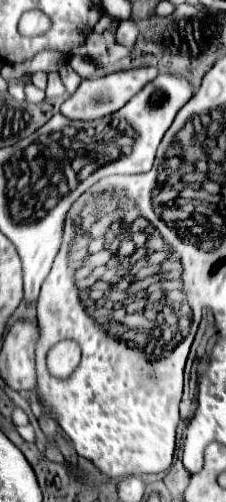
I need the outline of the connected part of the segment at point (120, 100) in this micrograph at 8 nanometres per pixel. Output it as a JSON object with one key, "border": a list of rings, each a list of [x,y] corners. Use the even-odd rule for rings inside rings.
{"border":[[[131,68],[131,70],[119,70],[119,72],[111,72],[107,76],[101,78],[89,78],[83,80],[77,88],[77,92],[67,98],[61,106],[61,114],[71,118],[71,120],[95,120],[95,118],[103,118],[107,114],[117,112],[119,108],[123,108],[147,82],[151,82],[157,76],[157,68]]]}

